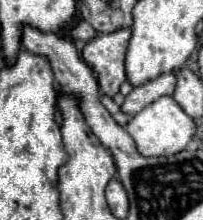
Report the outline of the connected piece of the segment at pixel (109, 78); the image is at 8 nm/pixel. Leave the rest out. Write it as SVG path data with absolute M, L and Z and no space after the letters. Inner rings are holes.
M124 28L112 34L100 34L82 48L82 56L98 74L98 86L106 96L114 96L122 82L126 82L124 58L128 40L130 28Z

